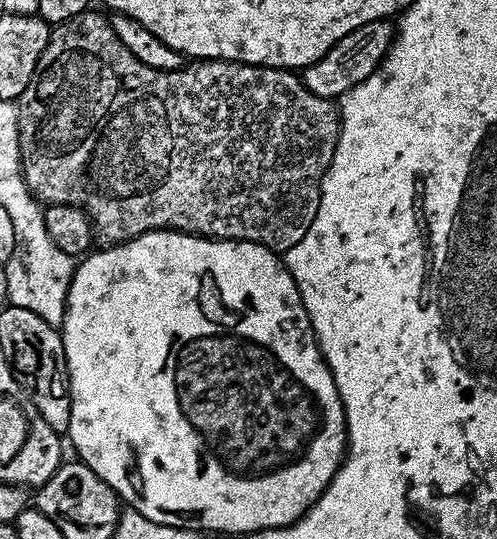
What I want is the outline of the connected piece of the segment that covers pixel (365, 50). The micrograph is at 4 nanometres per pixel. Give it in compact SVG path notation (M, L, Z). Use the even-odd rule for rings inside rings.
M390 19L374 20L341 38L331 47L317 62L313 62L308 68L302 69L301 79L307 89L326 100L335 100L343 96L351 89L356 88L377 66L383 63L387 51L391 49L391 41L395 39L396 29Z

